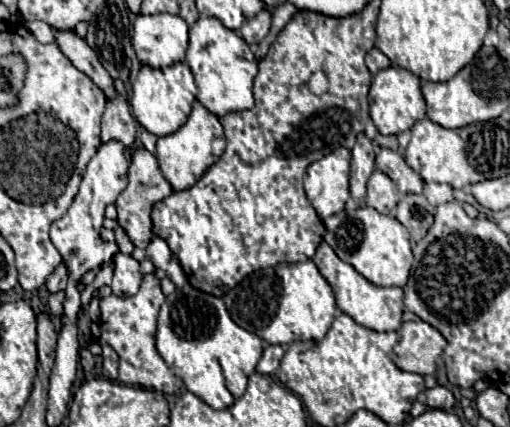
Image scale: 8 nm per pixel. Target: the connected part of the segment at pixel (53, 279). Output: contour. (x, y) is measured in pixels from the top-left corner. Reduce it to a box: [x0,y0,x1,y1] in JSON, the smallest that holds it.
[46,262,68,292]

